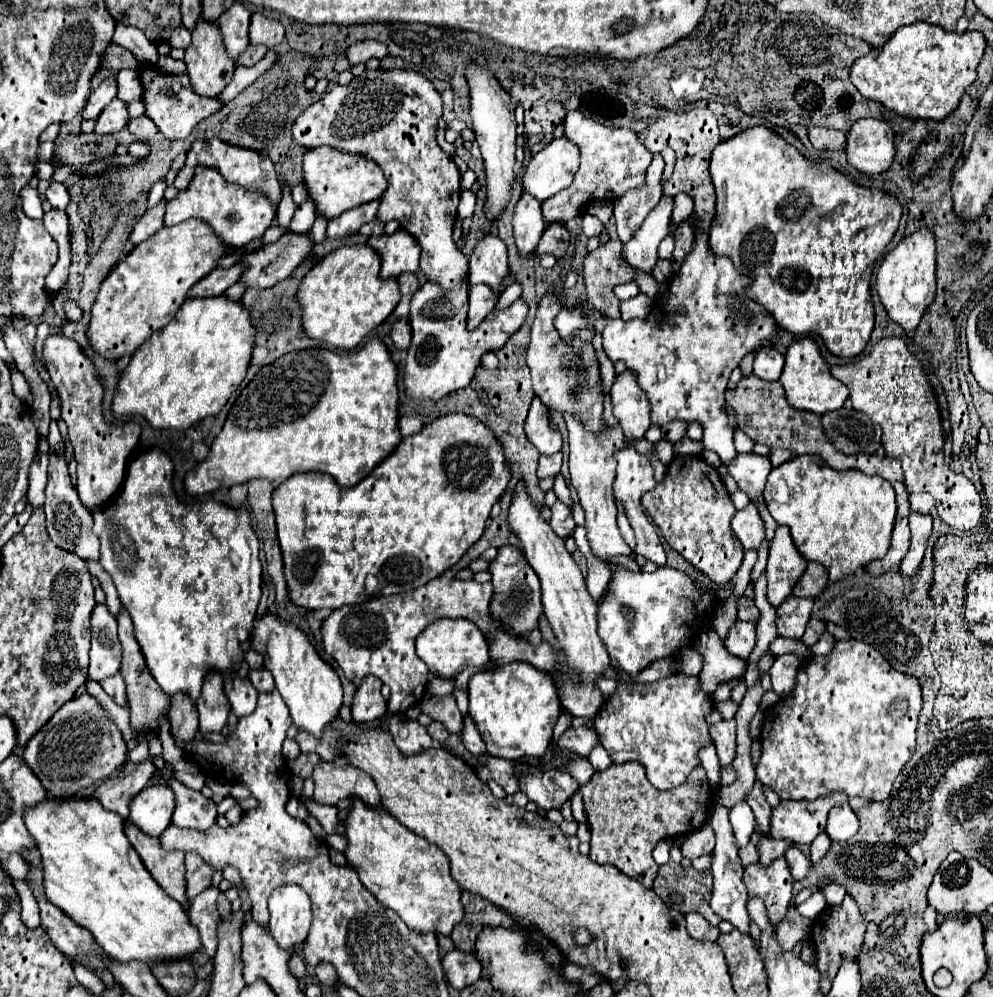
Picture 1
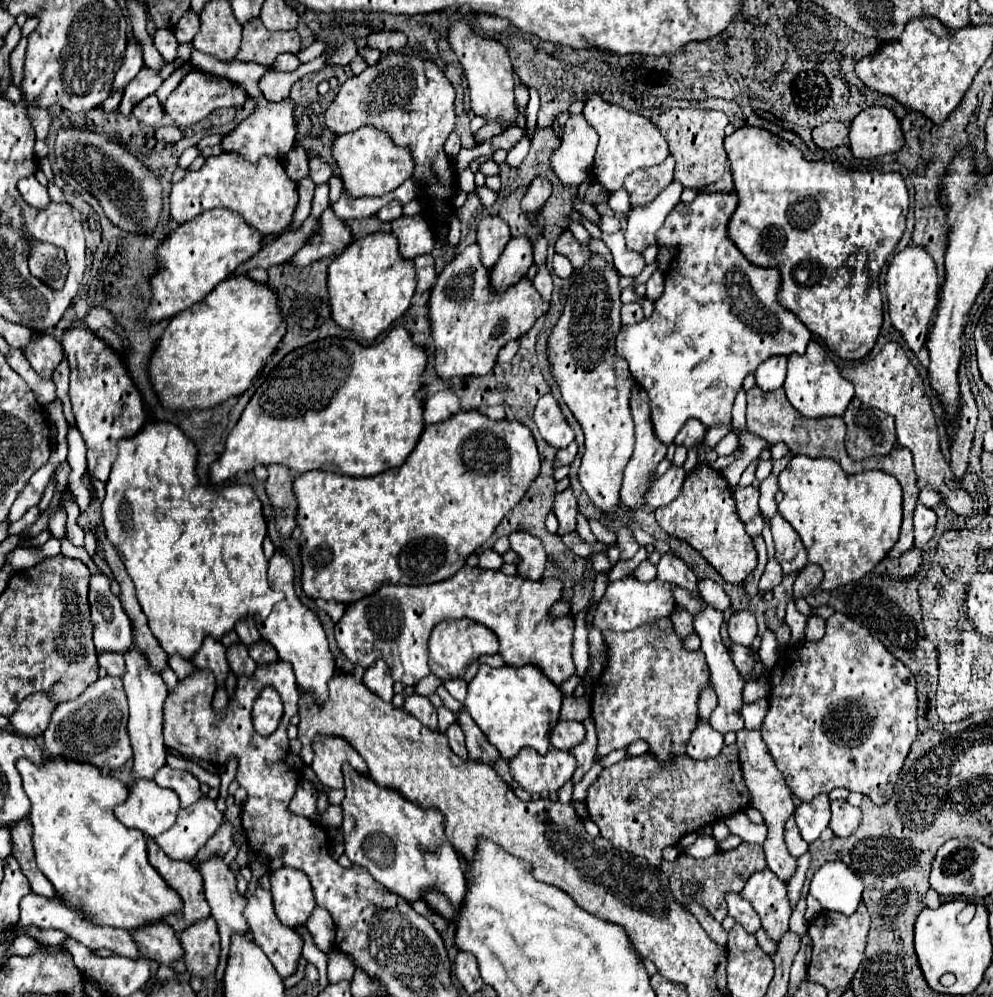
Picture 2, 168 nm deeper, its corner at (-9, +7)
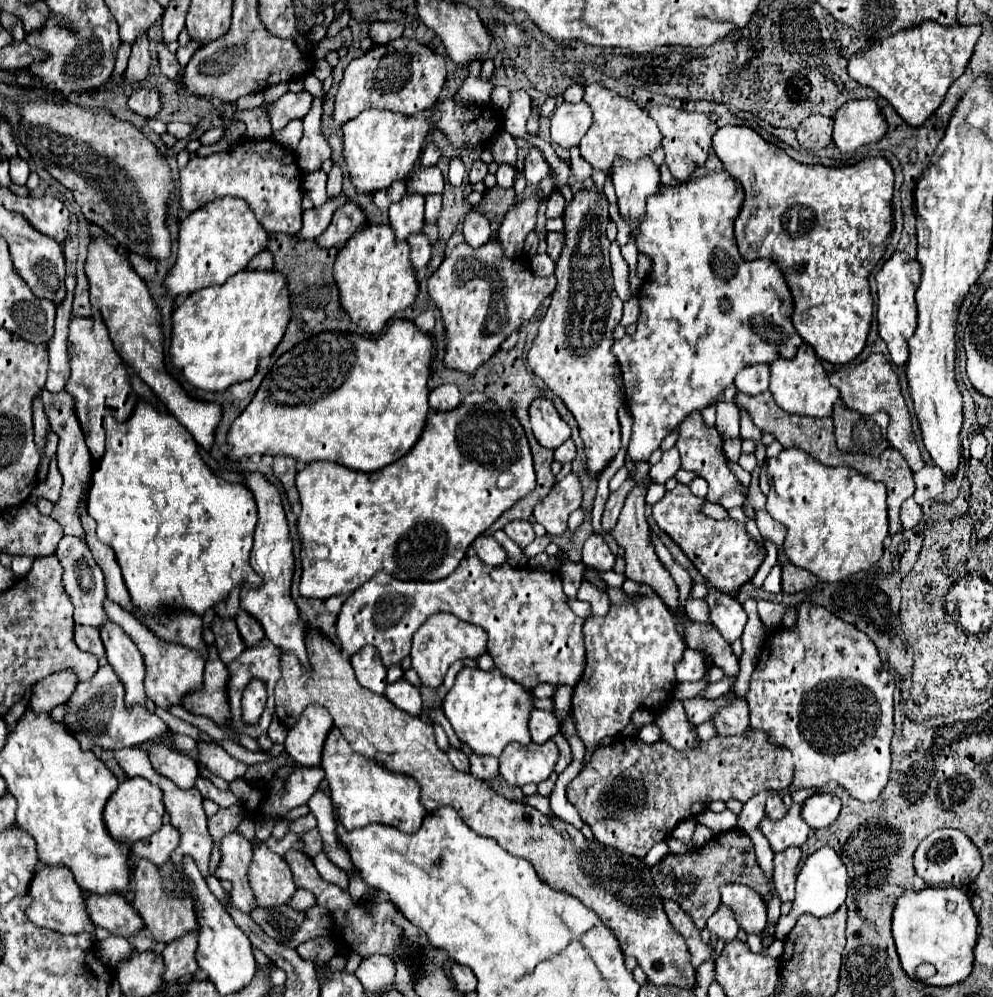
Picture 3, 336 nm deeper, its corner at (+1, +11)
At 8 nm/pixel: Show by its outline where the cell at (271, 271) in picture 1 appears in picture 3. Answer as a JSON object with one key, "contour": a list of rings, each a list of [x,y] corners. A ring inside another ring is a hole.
{"contour":[[[347,203],[335,213],[335,219],[331,221],[331,227],[319,235],[317,243],[319,247],[343,247],[351,235],[367,225],[367,215],[357,203]]]}

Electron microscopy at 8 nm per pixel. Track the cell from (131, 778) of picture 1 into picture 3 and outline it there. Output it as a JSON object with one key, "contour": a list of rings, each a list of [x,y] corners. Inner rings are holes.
{"contour":[[[113,621],[103,623],[99,627],[101,641],[107,651],[107,661],[115,667],[115,673],[119,679],[123,679],[125,685],[125,701],[127,705],[143,705],[145,703],[145,687],[143,687],[143,677],[145,677],[145,667],[143,667],[143,657],[139,655],[139,649],[131,641],[131,637]]]}

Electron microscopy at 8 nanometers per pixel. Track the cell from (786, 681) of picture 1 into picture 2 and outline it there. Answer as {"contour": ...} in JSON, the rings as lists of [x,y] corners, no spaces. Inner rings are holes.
{"contour":[[[795,455],[779,473],[779,489],[783,491],[783,499],[777,503],[779,515],[787,519],[799,533],[809,553],[809,563],[819,563],[823,567],[825,579],[821,587],[825,591],[833,591],[853,579],[867,575],[899,539],[903,489],[897,479],[885,471],[863,471],[847,475],[833,459],[811,459],[805,455]]]}

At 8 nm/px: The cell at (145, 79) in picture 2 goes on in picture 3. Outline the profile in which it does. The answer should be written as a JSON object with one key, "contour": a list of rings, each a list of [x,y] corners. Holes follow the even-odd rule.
{"contour":[[[139,35],[133,43],[133,51],[129,57],[129,65],[125,71],[125,77],[133,83],[139,83],[145,79],[147,71],[151,65],[151,55],[149,55],[149,41],[147,35]]]}

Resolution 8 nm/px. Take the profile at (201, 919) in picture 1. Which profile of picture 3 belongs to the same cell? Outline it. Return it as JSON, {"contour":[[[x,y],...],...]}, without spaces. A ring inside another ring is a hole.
{"contour":[[[191,931],[189,935],[175,939],[173,943],[169,943],[163,949],[163,963],[165,963],[165,971],[163,971],[163,981],[175,981],[187,973],[195,973],[197,971],[197,963],[195,963],[195,947],[197,947],[197,931]]]}

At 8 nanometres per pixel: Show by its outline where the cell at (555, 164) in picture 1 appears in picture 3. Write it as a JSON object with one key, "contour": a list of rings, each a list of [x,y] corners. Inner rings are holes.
{"contour":[[[585,101],[561,103],[551,115],[551,139],[565,149],[579,145],[591,125],[591,119],[591,107]]]}

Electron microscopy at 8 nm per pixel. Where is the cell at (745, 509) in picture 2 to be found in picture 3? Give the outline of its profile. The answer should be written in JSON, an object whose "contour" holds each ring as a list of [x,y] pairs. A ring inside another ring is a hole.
{"contour":[[[693,411],[691,415],[687,415],[687,419],[683,419],[683,423],[679,425],[677,449],[681,453],[681,467],[687,471],[693,471],[697,477],[703,477],[707,481],[707,485],[709,485],[707,501],[717,503],[723,493],[739,491],[739,481],[733,475],[733,471],[729,469],[727,457],[723,453],[723,439],[715,427],[707,427],[703,423],[699,411]]]}

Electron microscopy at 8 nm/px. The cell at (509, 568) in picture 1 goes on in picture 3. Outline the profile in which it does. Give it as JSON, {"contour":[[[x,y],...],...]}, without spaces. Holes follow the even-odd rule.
{"contour":[[[513,521],[513,523],[509,523],[503,531],[505,531],[519,547],[527,547],[527,545],[535,539],[533,525],[531,525],[529,521]]]}

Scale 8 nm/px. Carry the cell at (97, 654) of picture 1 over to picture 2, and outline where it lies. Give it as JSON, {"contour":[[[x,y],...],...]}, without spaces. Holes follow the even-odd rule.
{"contour":[[[91,575],[89,605],[93,619],[93,641],[99,653],[125,653],[133,649],[133,629],[119,599],[109,589],[105,575]]]}

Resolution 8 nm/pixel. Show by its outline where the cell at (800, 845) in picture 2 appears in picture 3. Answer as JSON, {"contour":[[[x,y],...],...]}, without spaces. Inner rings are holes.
{"contour":[[[769,791],[767,793],[767,817],[769,819],[781,819],[787,813],[787,807],[783,805],[779,793]]]}

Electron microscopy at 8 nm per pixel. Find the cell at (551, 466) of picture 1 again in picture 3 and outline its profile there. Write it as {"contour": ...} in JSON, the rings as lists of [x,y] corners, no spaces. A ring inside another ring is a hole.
{"contour":[[[569,439],[567,443],[563,443],[557,451],[555,451],[555,459],[559,461],[559,463],[571,463],[573,459],[575,459],[575,443],[573,443],[573,439]]]}

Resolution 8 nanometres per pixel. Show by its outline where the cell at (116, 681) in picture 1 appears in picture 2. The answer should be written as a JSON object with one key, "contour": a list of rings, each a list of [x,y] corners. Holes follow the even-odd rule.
{"contour":[[[99,655],[99,665],[111,677],[123,677],[125,675],[125,659],[123,659],[123,655]]]}

